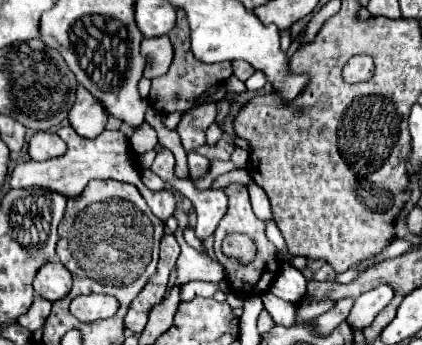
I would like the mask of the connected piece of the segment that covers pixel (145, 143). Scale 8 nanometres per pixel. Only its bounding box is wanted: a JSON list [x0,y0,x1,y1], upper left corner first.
[130,122,158,154]

